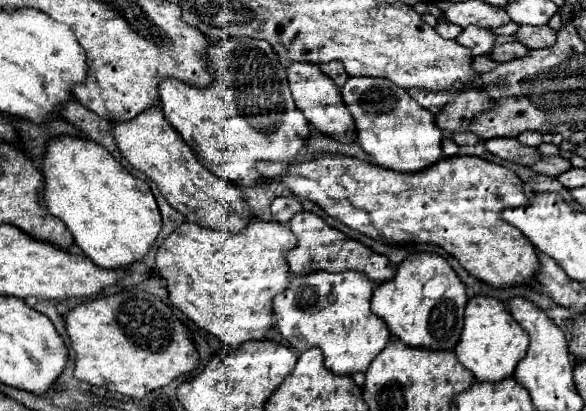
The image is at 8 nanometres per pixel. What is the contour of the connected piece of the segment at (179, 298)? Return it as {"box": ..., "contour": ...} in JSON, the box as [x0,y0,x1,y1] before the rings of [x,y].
{"box":[156,220,296,348],"contour":[[[252,220],[246,232],[228,234],[200,228],[198,224],[180,224],[158,248],[156,272],[166,278],[170,302],[180,308],[200,328],[214,334],[228,348],[240,348],[248,340],[268,340],[268,330],[274,326],[272,300],[288,288],[288,262],[286,254],[296,248],[296,236],[286,224]]]}

